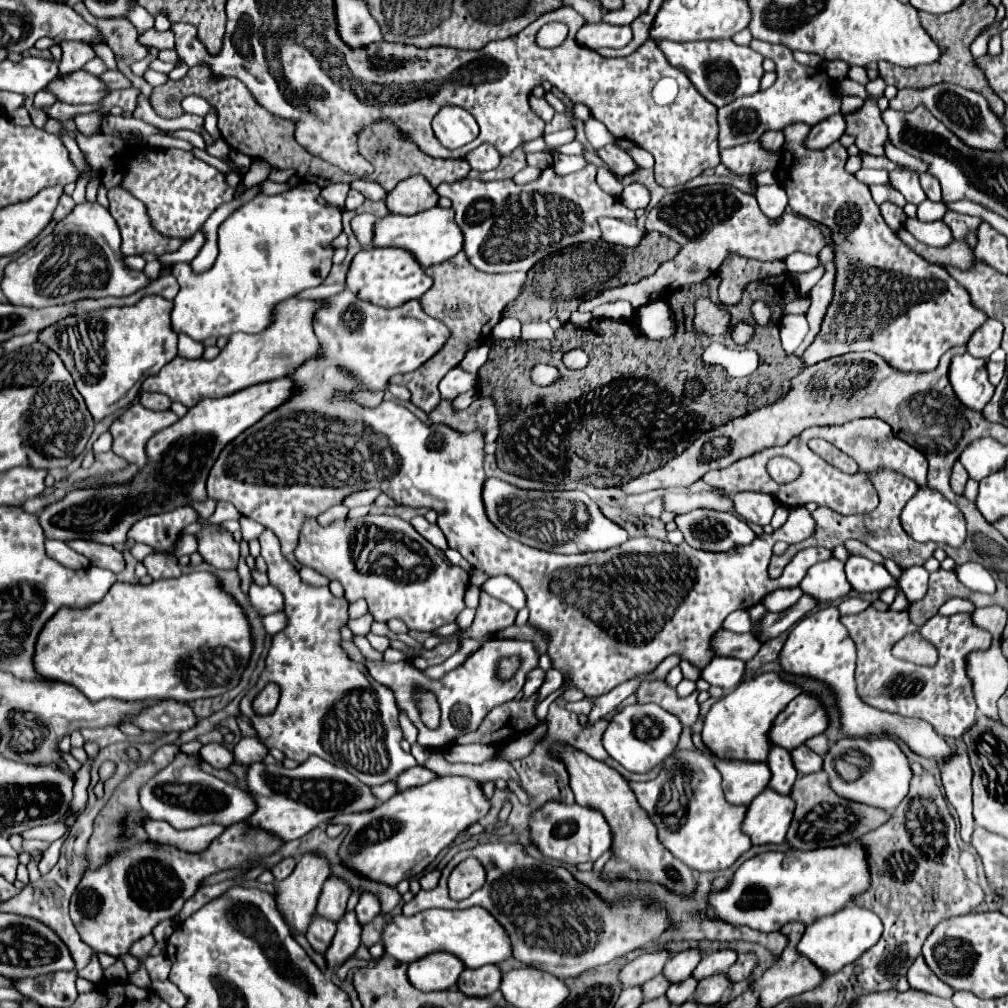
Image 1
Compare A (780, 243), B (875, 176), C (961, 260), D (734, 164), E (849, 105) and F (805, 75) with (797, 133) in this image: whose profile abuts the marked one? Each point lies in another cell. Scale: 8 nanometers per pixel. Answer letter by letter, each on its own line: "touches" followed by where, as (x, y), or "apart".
A: touches (803, 216)
B: touches (860, 181)
C: touches (916, 252)
D: touches (779, 159)
E: apart
F: touches (795, 123)

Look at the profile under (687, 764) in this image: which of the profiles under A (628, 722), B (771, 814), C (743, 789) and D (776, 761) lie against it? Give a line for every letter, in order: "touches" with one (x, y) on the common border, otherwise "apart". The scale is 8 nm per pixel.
A: touches (667, 757)
B: touches (742, 830)
C: touches (722, 788)
D: apart

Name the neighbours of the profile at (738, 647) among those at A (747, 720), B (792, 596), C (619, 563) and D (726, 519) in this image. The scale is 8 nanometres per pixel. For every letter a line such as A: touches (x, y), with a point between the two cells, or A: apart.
A: apart
B: apart
C: touches (711, 641)
D: apart

